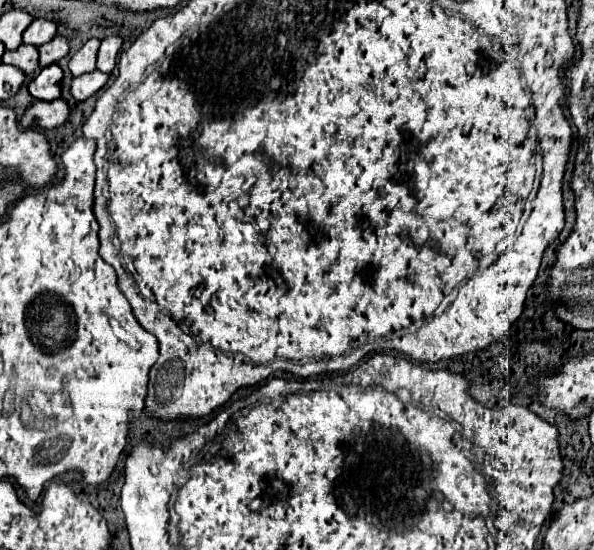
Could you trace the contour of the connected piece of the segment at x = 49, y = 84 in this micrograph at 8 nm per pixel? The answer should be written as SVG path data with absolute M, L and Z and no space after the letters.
M58 64L46 66L32 78L32 82L28 84L28 92L38 100L52 102L52 100L60 98L60 80L62 80L62 76L64 76L64 72Z

